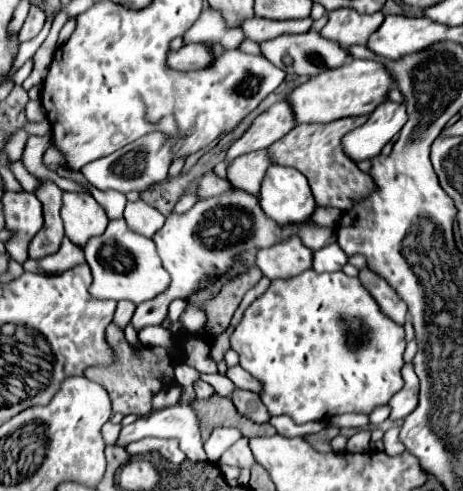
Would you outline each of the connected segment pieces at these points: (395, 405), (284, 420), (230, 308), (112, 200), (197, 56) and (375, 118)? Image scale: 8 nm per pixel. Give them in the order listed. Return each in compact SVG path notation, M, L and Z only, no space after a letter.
M405 363L401 373L405 379L405 387L389 401L389 407L391 407L389 419L405 419L419 403L419 377L413 369L413 363Z
M287 415L271 417L269 423L277 429L279 435L285 435L285 437L297 437L297 435L305 437L305 435L309 435L309 433L317 433L317 431L321 431L321 429L325 427L325 421L311 421L311 423L297 425L297 423L295 423L291 417L287 417Z
M251 267L247 273L235 277L231 283L227 283L219 295L205 303L203 309L207 313L207 327L205 331L209 333L209 339L215 339L215 335L223 333L229 327L229 319L233 317L235 309L239 307L243 295L259 283L263 273L257 267Z
M91 189L91 195L97 199L97 203L101 203L101 205L105 205L105 213L107 213L107 217L113 221L113 219L121 219L123 217L123 209L125 209L125 203L127 203L127 199L125 199L125 195L121 195L121 193L101 193L101 191L97 191L97 189Z
M189 43L183 49L169 53L169 65L173 65L173 69L177 71L205 69L213 63L215 63L215 55L203 43Z
M385 101L369 115L369 121L365 125L353 129L353 133L347 133L343 141L345 153L349 153L349 157L353 157L353 161L357 163L363 159L373 159L395 135L399 135L405 123L405 103Z

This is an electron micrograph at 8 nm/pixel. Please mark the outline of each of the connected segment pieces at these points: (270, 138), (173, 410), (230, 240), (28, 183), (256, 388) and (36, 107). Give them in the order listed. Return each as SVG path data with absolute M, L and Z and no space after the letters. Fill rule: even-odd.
M289 101L275 103L265 113L261 113L253 125L245 131L241 139L237 139L227 151L227 161L233 161L245 153L265 149L273 145L277 139L287 135L295 127L295 115Z
M179 362L174 367L174 379L178 384L183 386L183 393L181 393L181 397L179 397L179 401L177 401L175 405L163 407L163 409L155 411L153 415L141 417L141 419L138 419L136 415L132 414L124 418L123 415L113 415L113 417L111 417L111 421L121 423L122 426L127 425L127 427L121 429L121 435L119 435L117 445L127 445L127 443L131 443L131 441L139 441L139 439L145 439L145 437L177 439L181 451L183 451L191 461L208 461L207 457L203 455L203 445L201 445L201 419L199 419L199 415L197 415L197 411L195 411L195 407L193 407L193 403L197 401L197 395L195 395L193 385L194 382L200 379L200 373L196 369L188 366L185 362Z
M231 187L223 195L217 195L213 199L197 201L187 213L183 215L169 215L165 225L153 235L153 243L157 245L157 253L163 261L163 267L171 275L171 285L161 297L155 297L153 301L141 303L141 307L135 309L131 325L135 331L141 331L147 325L163 325L167 319L167 309L173 299L187 301L195 291L199 291L207 283L215 283L221 275L225 275L233 261L249 251L249 249L265 249L273 247L281 241L287 241L289 237L297 235L303 245L317 251L329 243L335 241L335 231L325 229L321 225L288 226L279 225L267 215L263 215L259 201L255 201L255 195Z
M11 167L11 169L13 169L15 177L19 179L19 183L21 183L21 187L23 187L25 191L31 191L31 193L37 191L37 187L39 187L39 179L37 179L37 177L33 177L25 167L23 167L23 169L15 169L15 167Z
M239 365L229 367L229 369L227 369L227 377L229 377L229 379L235 383L235 387L239 387L239 389L249 389L249 391L253 391L253 393L261 393L261 391L263 391L261 381L257 381L251 373L247 373L245 369L241 369Z
M30 100L25 107L27 122L39 122L47 118L47 113L41 101Z

